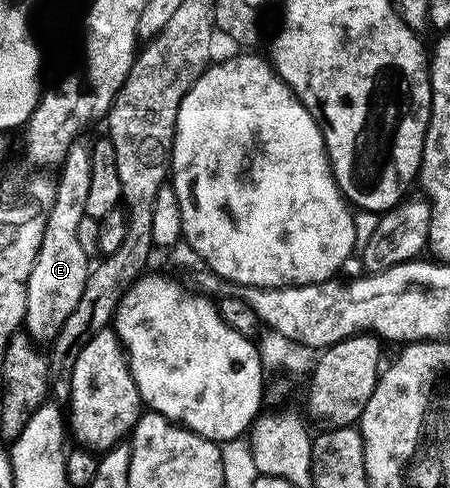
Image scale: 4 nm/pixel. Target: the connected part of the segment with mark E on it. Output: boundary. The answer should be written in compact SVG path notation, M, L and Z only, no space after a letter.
M75 144L66 153L66 160L60 167L60 173L62 175L56 178L54 200L50 203L46 214L46 227L40 252L28 276L24 330L38 344L53 343L64 320L72 316L72 308L76 308L92 269L91 259L86 257L80 240L77 239L77 226L81 218L86 216L88 187L92 181L89 149L85 145L82 147L82 144Z

